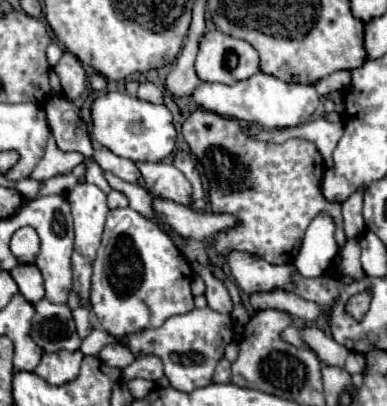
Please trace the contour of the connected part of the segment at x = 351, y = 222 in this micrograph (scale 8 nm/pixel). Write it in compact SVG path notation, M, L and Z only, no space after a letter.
M361 188L355 194L351 194L347 202L343 202L343 230L345 230L347 240L357 238L357 236L361 236L365 232L363 214L361 214L361 208L363 208L363 192L365 190Z

